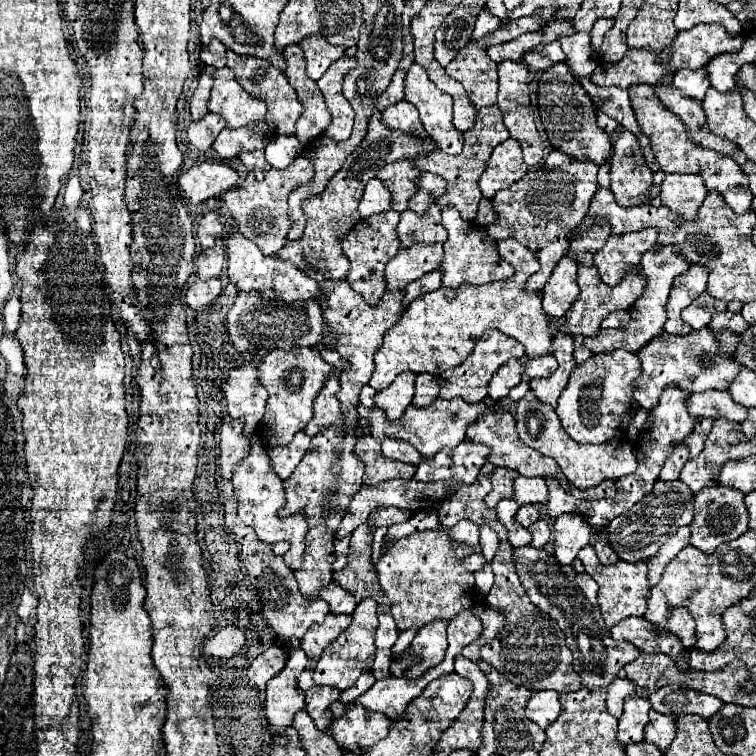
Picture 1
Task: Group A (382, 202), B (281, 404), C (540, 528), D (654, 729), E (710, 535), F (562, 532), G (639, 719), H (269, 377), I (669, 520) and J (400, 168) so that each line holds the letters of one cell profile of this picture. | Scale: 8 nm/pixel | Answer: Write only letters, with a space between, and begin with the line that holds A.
A
B H
C
D
E
F
G
I
J

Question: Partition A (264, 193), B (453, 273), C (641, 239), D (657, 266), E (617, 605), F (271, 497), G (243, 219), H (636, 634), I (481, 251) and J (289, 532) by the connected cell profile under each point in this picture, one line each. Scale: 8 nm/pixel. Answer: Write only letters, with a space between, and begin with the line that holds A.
A G
B I
C
D
E
F J
H

